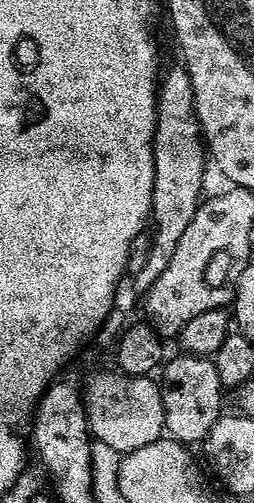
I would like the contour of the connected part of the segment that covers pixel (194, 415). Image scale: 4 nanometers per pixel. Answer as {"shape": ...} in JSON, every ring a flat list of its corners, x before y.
{"shape":[[180,355,164,362,165,385,160,386,161,405,165,408,165,428,172,440,186,447,204,442,215,423,223,416,221,392,223,386,213,360,207,357]]}

